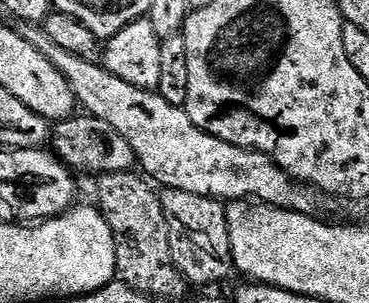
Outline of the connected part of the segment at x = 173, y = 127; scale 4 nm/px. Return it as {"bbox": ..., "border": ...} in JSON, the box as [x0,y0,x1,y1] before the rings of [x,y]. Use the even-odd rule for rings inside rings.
{"bbox":[21,25,320,214],"border":[[[27,25],[21,33],[24,40],[28,40],[28,44],[32,44],[48,60],[52,60],[52,64],[64,76],[64,80],[68,80],[77,105],[81,109],[83,106],[86,109],[83,111],[89,117],[104,120],[104,124],[112,124],[112,128],[116,128],[116,132],[120,132],[120,136],[124,136],[124,140],[128,140],[128,144],[132,144],[132,150],[140,170],[142,166],[141,173],[147,179],[157,183],[159,187],[167,190],[196,192],[198,196],[219,200],[257,200],[268,206],[301,214],[314,214],[317,211],[318,198],[320,199],[319,191],[315,187],[298,182],[292,176],[285,174],[269,154],[233,146],[200,128],[196,128],[196,124],[192,124],[192,120],[187,116],[183,107],[168,104],[168,100],[161,98],[155,91],[132,88],[132,84],[112,76],[107,72],[105,66],[97,62],[80,60],[80,56],[72,56],[72,52],[64,52],[64,48],[59,48],[56,44],[52,44],[52,40],[48,40],[46,31],[41,25]]]}

